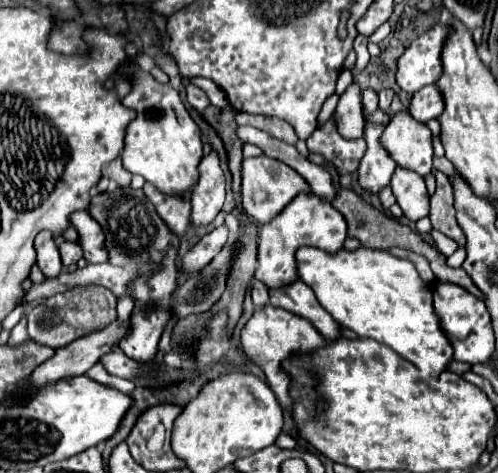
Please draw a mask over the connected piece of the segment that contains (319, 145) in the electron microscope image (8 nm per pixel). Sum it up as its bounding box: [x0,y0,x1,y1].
[307,115,367,175]

